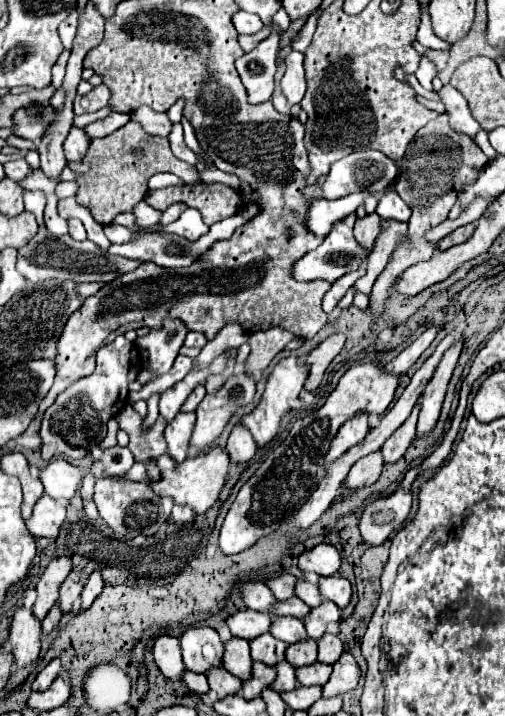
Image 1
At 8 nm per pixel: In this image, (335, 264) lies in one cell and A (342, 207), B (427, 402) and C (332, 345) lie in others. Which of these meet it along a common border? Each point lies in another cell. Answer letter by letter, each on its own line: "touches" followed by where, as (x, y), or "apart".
A: touches (338, 221)
B: apart
C: apart

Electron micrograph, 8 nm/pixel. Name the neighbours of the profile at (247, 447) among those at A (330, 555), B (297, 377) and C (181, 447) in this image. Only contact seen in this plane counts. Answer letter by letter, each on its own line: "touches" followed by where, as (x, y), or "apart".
A: apart
B: touches (250, 434)
C: apart

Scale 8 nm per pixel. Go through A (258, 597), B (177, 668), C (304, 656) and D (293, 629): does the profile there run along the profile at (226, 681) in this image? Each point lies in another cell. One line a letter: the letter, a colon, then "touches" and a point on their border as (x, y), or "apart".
A: apart
B: apart
C: apart
D: apart

